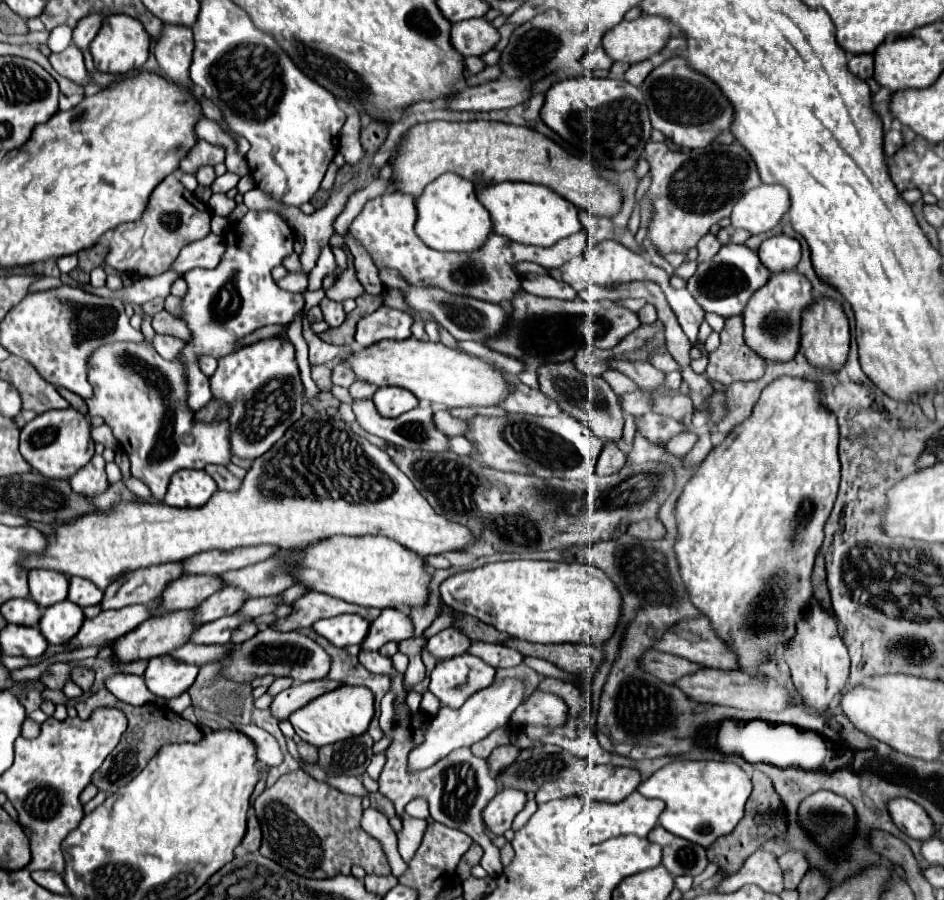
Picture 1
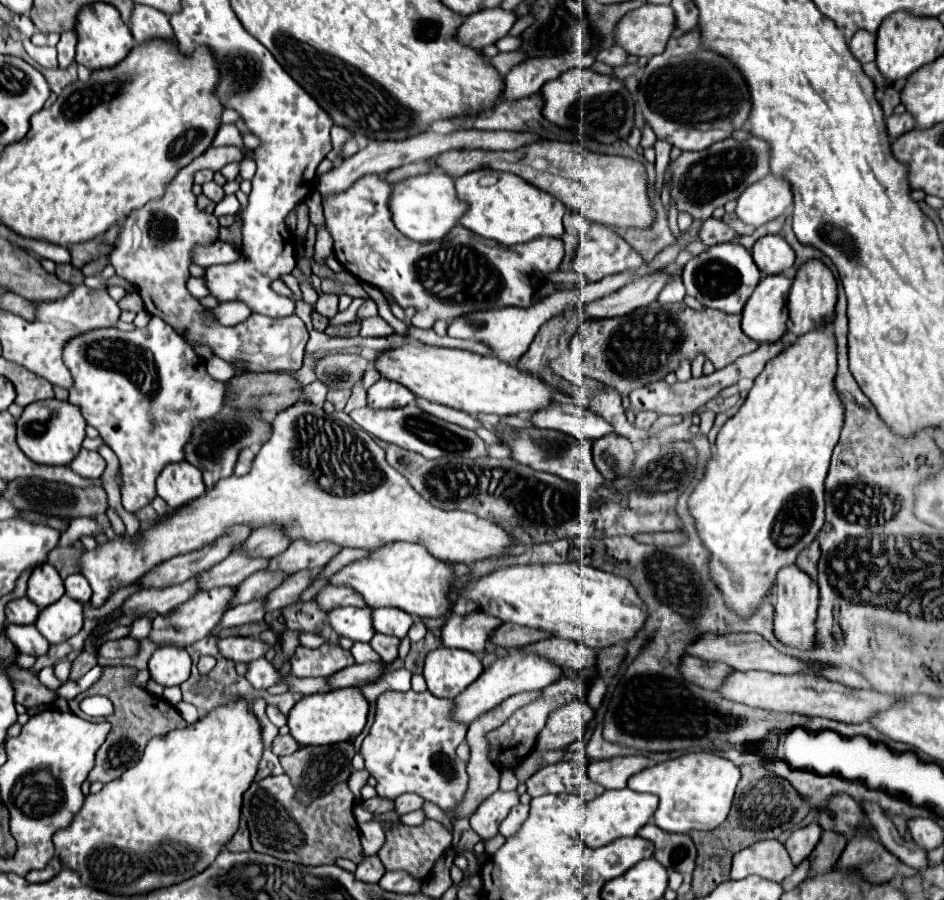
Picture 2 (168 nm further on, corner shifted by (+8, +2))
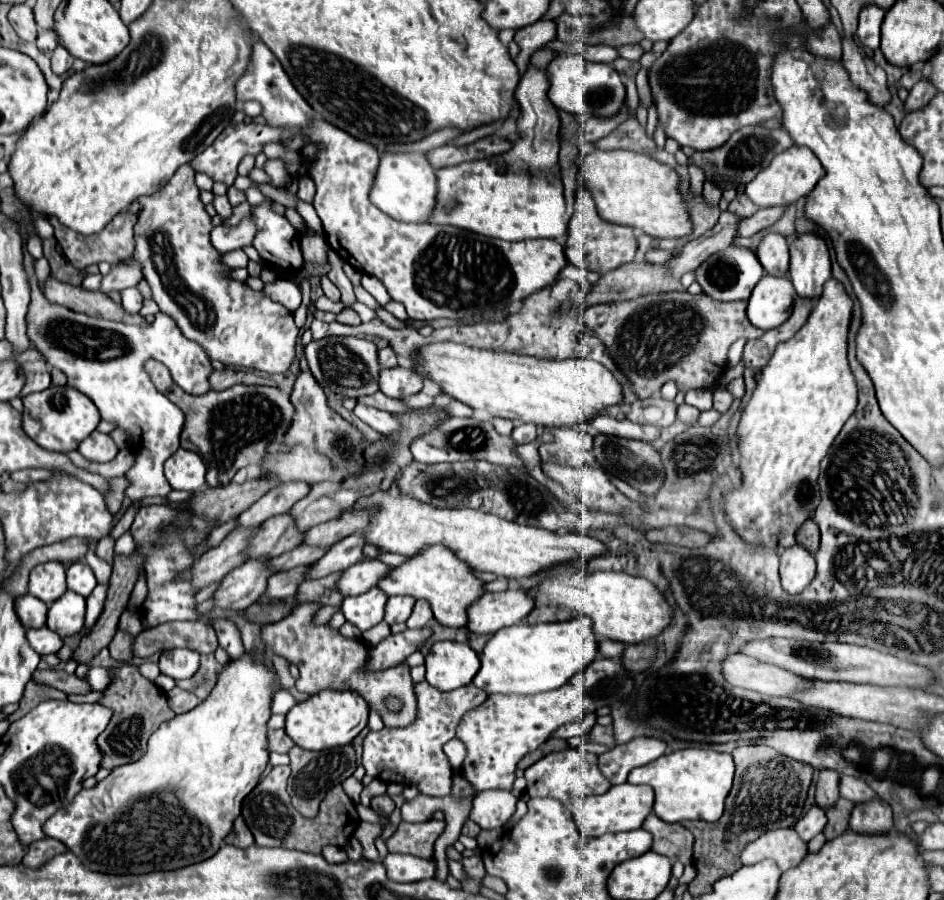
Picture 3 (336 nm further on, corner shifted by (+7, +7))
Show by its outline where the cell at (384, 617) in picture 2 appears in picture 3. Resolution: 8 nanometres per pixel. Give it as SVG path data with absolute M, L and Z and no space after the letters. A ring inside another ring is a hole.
M393 596L387 600L385 606L385 622L391 624L399 624L399 622L407 622L407 618L411 616L415 600L411 596Z

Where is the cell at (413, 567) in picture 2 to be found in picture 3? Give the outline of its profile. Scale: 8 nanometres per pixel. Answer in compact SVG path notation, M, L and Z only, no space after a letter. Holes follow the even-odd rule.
M425 546L417 556L407 558L401 566L393 568L385 578L377 584L387 596L413 596L415 600L427 600L433 616L443 626L463 628L467 624L467 604L477 600L483 594L483 582L479 582L471 568L453 556L449 548L443 546Z

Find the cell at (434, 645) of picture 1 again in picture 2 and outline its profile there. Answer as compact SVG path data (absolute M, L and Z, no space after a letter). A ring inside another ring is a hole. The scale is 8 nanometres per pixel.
M478 609L466 617L452 613L442 627L442 645L482 653L488 643L488 633L492 633L496 625L500 625L498 617L492 617Z

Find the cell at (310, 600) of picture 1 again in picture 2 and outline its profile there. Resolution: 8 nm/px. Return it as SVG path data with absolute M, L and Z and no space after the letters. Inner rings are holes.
M328 585L316 595L316 601L324 611L332 611L336 607L346 607L346 605L364 607L364 599L360 597L360 593L348 589L348 585Z

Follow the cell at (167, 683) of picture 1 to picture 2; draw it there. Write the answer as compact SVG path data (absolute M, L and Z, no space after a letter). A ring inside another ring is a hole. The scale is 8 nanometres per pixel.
M160 647L148 661L150 677L164 687L184 683L190 677L190 667L192 659L188 651L176 647Z

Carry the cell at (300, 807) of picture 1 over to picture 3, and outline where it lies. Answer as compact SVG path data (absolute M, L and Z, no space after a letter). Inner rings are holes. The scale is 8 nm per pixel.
M275 766L243 800L241 816L245 818L249 830L253 832L255 844L281 846L281 848L313 852L313 854L321 854L321 850L327 844L343 848L353 836L353 830L359 826L359 816L353 800L345 794L341 786L333 786L325 796L325 800L321 802L319 814L309 820L291 806L291 800L287 794L287 778L289 778L289 766Z

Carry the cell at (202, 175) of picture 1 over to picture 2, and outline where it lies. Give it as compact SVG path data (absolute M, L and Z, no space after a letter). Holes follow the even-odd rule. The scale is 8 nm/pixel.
M214 181L204 183L204 185L202 185L202 189L204 189L204 195L206 195L208 199L212 199L214 203L220 203L220 201L224 199L224 189L222 189L220 185L216 185Z

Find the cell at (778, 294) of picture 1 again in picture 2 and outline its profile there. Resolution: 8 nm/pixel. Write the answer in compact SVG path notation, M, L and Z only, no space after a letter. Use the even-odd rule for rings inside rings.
M766 275L760 279L760 285L754 289L752 297L746 301L742 311L742 331L758 341L778 341L788 329L788 291L792 277L784 275Z

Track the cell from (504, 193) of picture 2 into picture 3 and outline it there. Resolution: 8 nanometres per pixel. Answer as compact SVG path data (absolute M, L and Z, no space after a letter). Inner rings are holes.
M529 68L529 72L521 78L519 88L515 90L515 100L519 104L517 132L521 132L525 140L503 154L507 168L487 158L437 170L439 194L433 224L451 224L509 242L559 238L567 232L567 224L563 220L563 184L557 170L557 128L561 122L555 106L547 98L547 90L547 72Z

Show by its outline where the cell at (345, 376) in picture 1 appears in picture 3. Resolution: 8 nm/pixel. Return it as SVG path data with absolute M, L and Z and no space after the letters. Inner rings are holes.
M331 336L325 340L313 340L305 346L305 358L309 362L311 374L319 382L321 388L337 392L341 396L359 398L367 394L375 394L377 376L379 376L379 362L377 362L377 346L369 340L355 338L355 336Z

